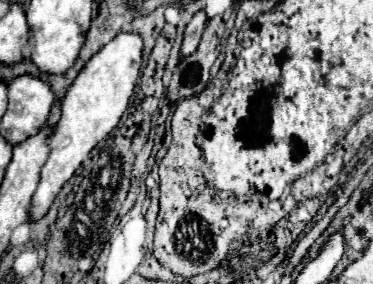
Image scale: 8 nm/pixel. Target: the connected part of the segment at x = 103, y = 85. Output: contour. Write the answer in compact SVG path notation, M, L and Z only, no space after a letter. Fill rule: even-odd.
M118 34L82 68L82 72L66 92L60 106L60 120L56 122L52 134L48 136L50 156L40 170L40 182L30 202L28 222L36 222L42 216L46 216L60 188L88 158L92 148L116 128L124 110L128 108L130 96L140 76L140 66L142 66L142 38L136 34Z

